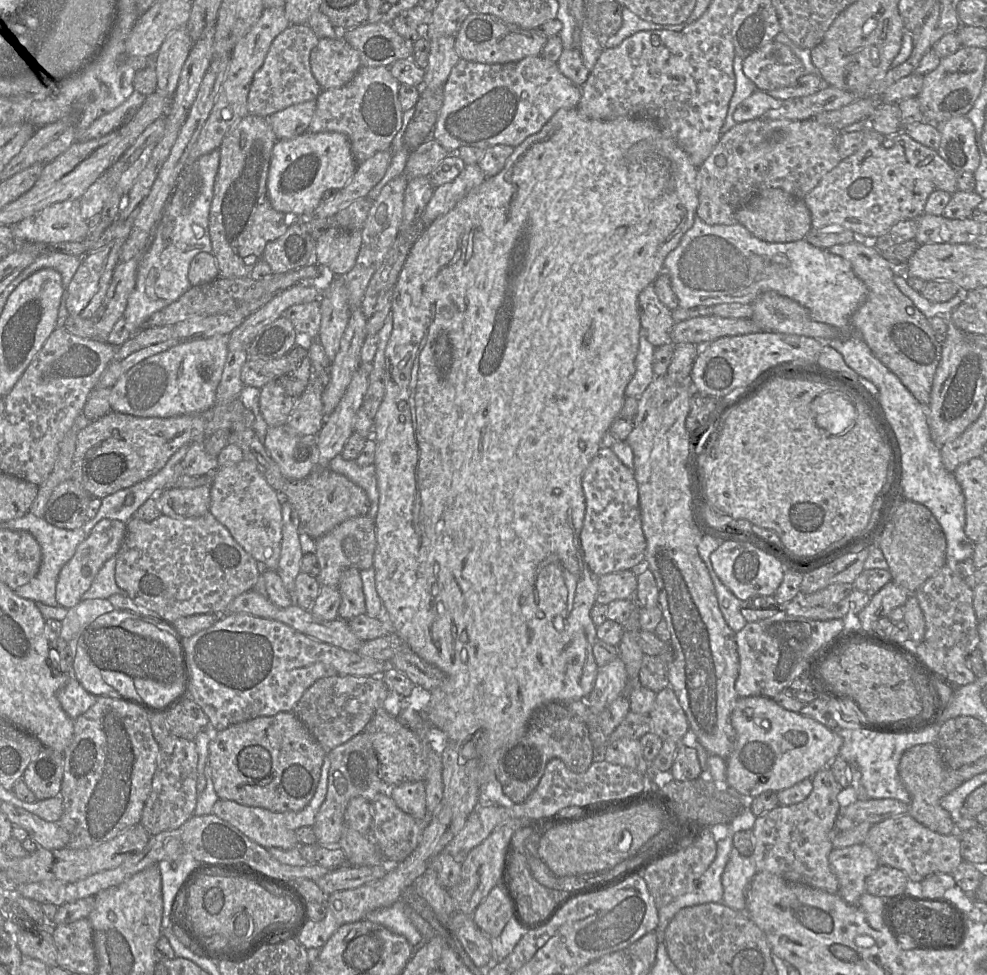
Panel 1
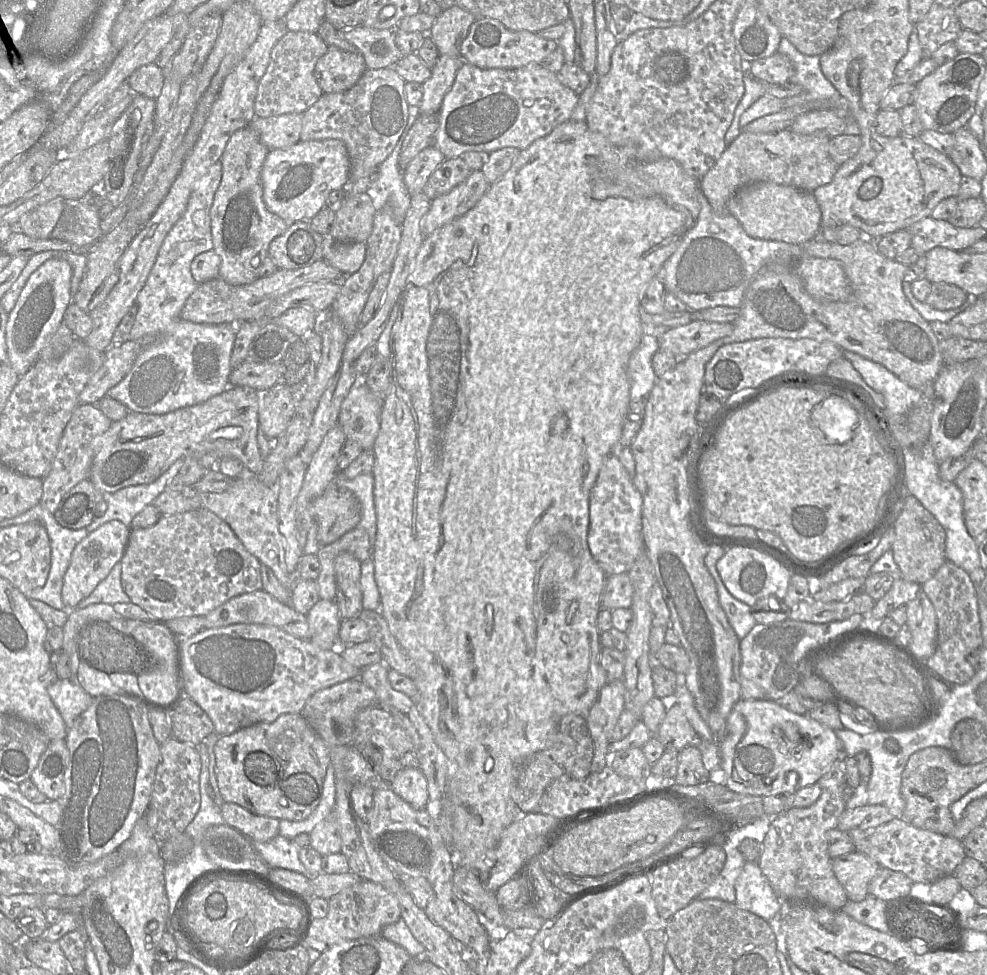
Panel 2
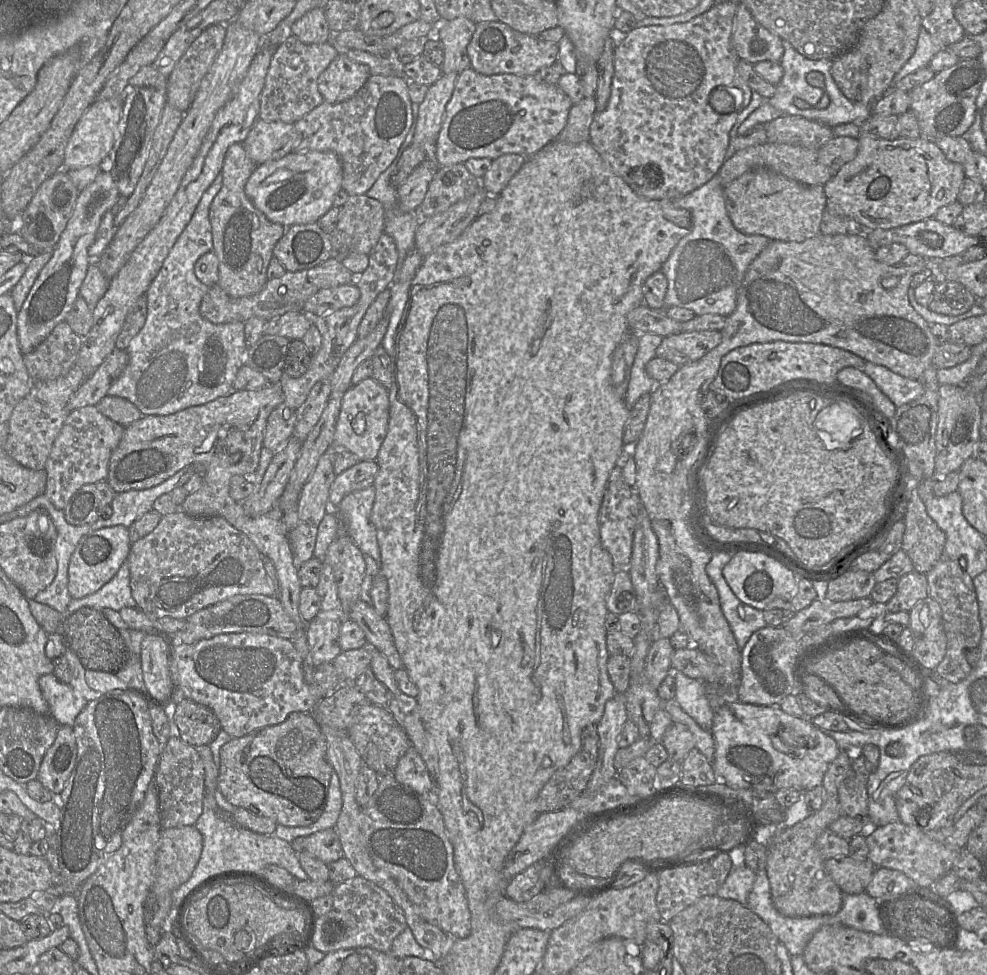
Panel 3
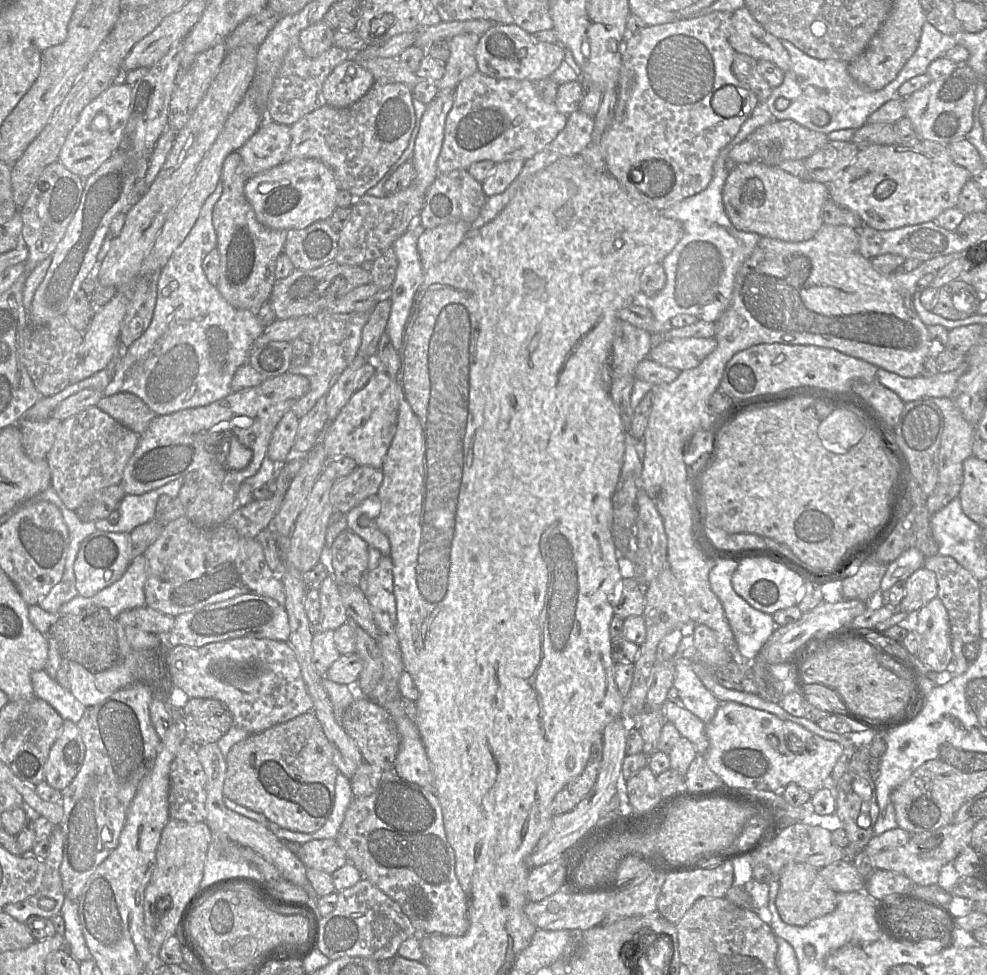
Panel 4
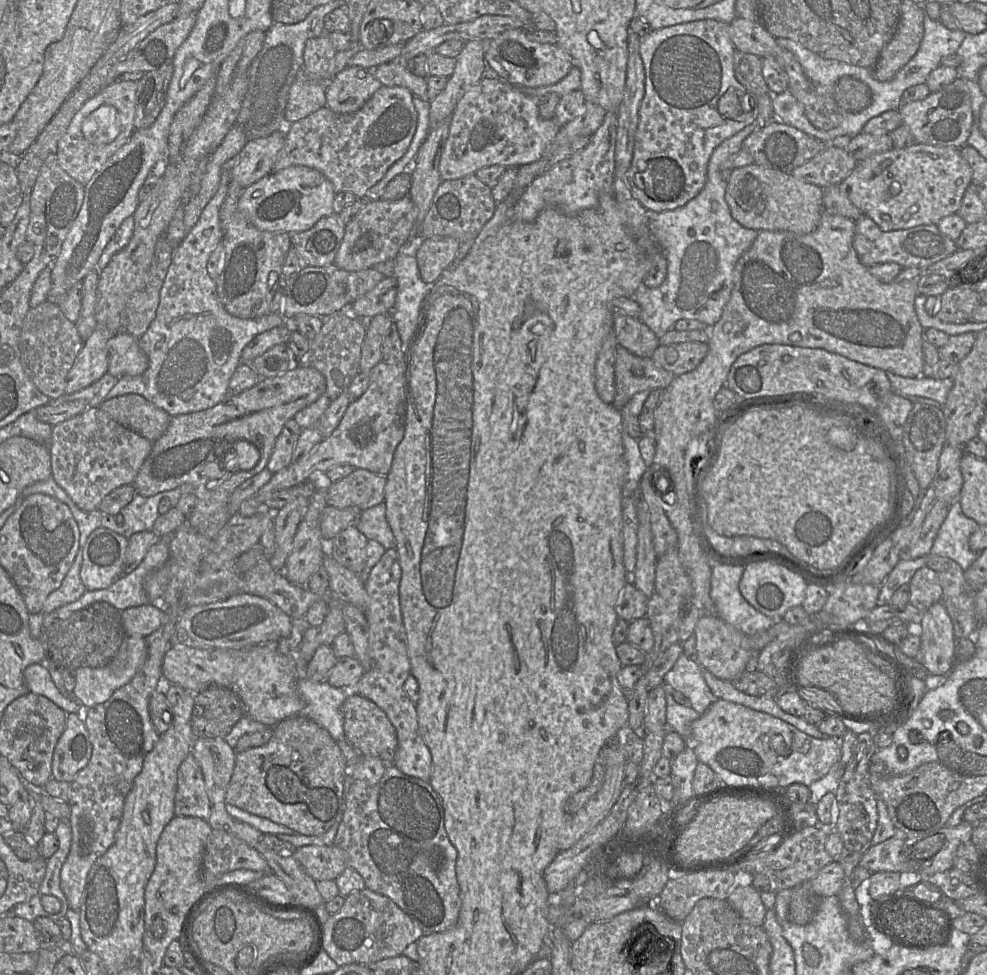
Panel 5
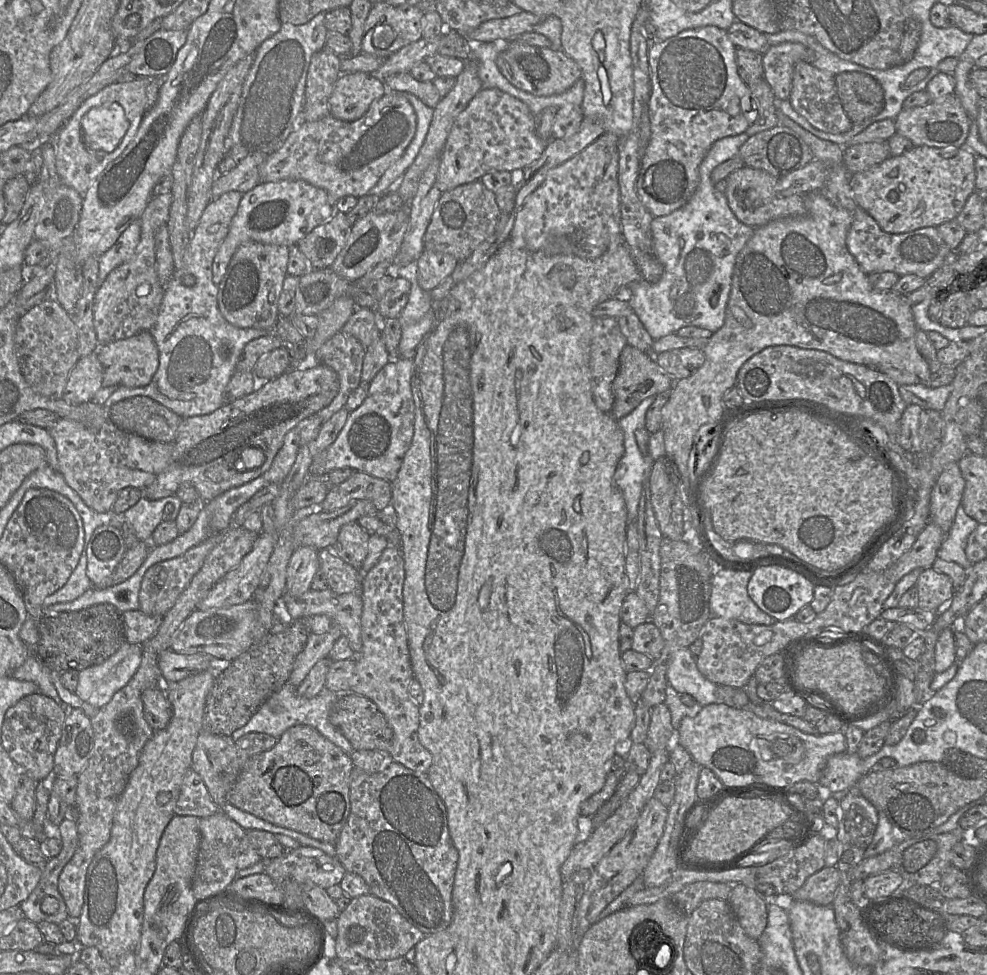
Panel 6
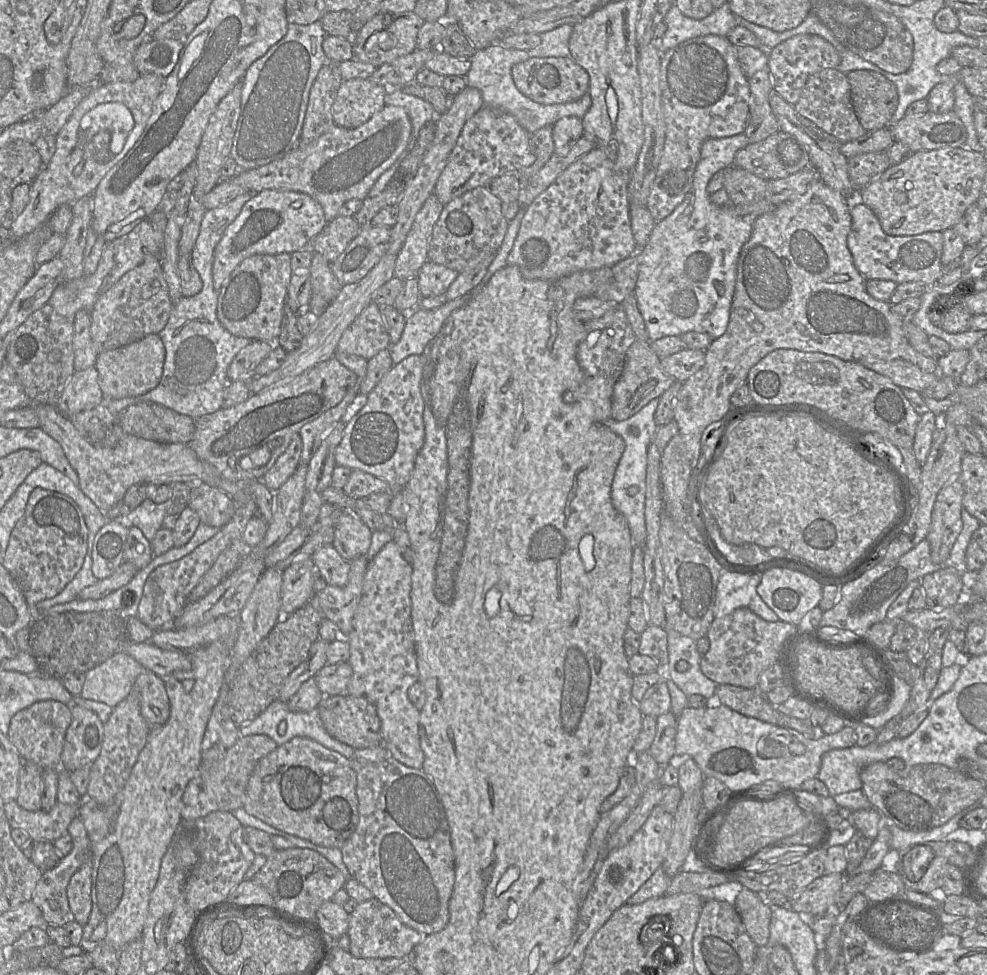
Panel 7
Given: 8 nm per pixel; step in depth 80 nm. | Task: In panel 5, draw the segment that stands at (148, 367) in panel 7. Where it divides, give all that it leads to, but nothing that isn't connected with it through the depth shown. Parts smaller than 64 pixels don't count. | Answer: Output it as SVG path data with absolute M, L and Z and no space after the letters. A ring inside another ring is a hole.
M126 332L112 336L107 342L109 355L108 373L120 378L143 374L149 359L138 344L138 339Z

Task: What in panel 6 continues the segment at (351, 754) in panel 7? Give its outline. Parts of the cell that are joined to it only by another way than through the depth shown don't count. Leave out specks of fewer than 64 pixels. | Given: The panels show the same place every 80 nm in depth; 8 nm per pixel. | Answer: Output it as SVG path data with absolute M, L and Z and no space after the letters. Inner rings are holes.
M288 681L282 689L274 693L251 717L243 727L234 731L231 738L236 742L240 737L248 733L265 733L277 740L290 727L295 725L308 725L315 728L321 735L330 742L350 755L354 750L350 742L330 723L329 712L333 703L337 700L338 694L327 688L313 698L304 698L297 693L297 688Z

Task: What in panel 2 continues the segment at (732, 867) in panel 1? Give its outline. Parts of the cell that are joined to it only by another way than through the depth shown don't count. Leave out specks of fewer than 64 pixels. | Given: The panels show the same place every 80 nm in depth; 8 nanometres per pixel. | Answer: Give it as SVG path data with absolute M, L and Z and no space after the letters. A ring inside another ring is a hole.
M746 861L735 883L735 904L767 922L780 914L782 900L757 863Z

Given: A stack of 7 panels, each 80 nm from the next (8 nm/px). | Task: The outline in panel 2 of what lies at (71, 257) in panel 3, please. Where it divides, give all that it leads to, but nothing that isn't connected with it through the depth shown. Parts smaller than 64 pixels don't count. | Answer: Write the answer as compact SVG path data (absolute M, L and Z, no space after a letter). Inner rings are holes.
M60 257L47 260L31 274L9 312L6 325L7 354L19 376L31 368L49 338L64 322L65 311L73 302L71 278L72 268L68 261Z

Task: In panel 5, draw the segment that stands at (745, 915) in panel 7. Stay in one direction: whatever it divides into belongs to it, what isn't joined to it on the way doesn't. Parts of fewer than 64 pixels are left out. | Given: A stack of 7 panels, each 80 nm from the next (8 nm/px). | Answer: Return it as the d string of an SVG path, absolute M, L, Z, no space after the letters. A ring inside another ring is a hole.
M736 886L727 900L738 914L753 926L762 927L767 909L753 886Z

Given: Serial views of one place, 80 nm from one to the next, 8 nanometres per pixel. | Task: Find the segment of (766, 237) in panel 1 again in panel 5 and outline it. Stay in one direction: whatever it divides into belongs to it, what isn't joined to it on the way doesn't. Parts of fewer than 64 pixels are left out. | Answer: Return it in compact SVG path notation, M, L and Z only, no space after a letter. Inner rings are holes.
M752 163L735 168L726 183L725 200L734 220L756 231L787 231L799 235L811 233L819 224L823 204L823 188L785 173Z

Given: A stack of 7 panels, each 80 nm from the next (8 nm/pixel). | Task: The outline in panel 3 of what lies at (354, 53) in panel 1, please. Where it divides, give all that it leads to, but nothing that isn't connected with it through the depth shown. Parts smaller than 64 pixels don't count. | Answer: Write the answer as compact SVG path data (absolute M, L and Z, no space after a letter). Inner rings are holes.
M339 54L318 77L318 88L324 100L339 103L353 97L370 77L367 65Z

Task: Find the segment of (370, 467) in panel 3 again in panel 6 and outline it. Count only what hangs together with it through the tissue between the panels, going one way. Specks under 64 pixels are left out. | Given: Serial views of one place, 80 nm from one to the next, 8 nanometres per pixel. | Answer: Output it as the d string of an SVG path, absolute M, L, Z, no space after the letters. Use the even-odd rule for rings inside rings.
M354 471L352 475L336 486L330 486L325 500L318 508L302 508L295 511L298 522L313 511L333 511L347 506L352 500L370 500L378 511L390 509L392 499L391 483L367 473Z

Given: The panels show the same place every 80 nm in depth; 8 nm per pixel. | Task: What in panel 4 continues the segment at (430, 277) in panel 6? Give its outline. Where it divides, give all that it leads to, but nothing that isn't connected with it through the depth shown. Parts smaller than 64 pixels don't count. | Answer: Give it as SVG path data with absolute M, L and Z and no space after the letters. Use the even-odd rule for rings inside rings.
M459 221L424 230L417 240L424 273L444 262L462 243L472 225Z

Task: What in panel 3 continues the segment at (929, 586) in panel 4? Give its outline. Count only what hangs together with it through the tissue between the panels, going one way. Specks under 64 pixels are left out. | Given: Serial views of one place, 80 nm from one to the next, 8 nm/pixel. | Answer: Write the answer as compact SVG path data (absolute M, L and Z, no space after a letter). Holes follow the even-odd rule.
M911 572L898 579L895 595L886 603L886 612L909 612L919 601L928 597L926 574Z

